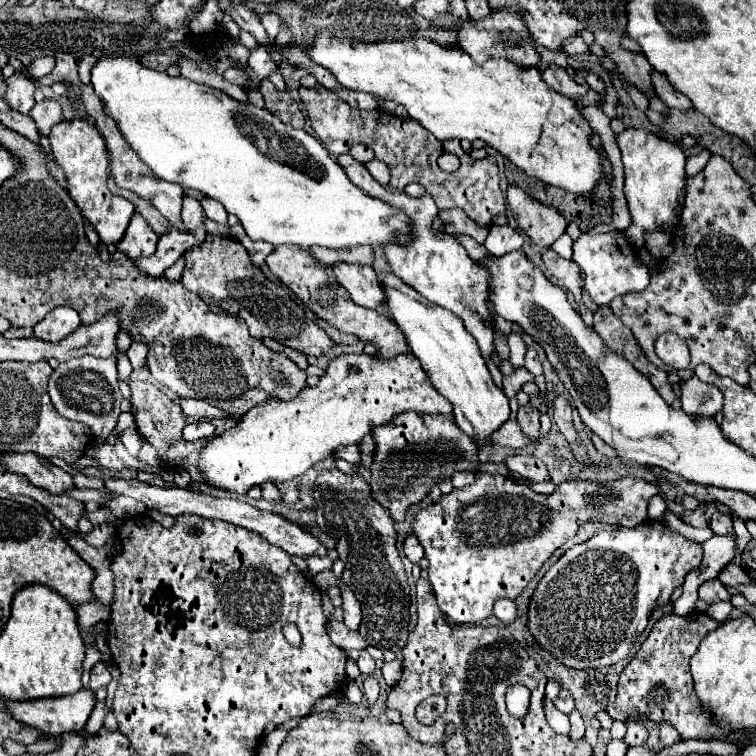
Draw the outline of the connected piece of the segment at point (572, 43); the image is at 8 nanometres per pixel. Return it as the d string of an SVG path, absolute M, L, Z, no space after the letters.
M570 36L570 40L566 40L560 50L568 56L576 56L576 54L586 54L588 46L584 44L584 40L580 36Z

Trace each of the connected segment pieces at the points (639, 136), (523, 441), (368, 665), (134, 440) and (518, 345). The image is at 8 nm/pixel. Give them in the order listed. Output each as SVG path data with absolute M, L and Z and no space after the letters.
M626 128L616 138L622 150L622 162L626 172L624 194L632 214L632 226L626 230L626 238L636 248L640 248L644 246L644 230L658 230L658 226L662 224L678 224L686 186L686 156L678 144L658 138L644 128Z
M518 420L506 422L498 432L494 432L494 440L492 440L492 444L496 444L496 446L510 446L510 448L524 448L530 442L532 442L532 438L528 438L520 430Z
M362 650L358 656L358 666L360 666L362 674L372 674L374 672L374 658L366 650Z
M136 428L124 430L122 436L120 436L120 440L122 440L124 448L128 450L128 454L132 454L132 456L138 456L138 452L140 452L140 448L144 444L144 438L142 438L142 434Z
M510 334L508 336L508 346L510 346L510 358L508 362L512 368L520 368L524 364L524 354L526 354L526 344L520 334Z

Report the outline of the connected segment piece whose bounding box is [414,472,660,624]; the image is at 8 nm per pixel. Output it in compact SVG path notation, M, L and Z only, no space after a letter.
M478 472L478 480L470 486L464 486L462 490L452 490L448 496L442 496L438 504L432 504L424 510L418 512L416 520L414 520L414 534L416 538L420 540L420 544L424 546L424 552L426 552L426 558L430 562L430 568L428 568L428 580L436 592L436 600L438 600L438 608L450 616L454 622L458 624L466 624L466 622L482 622L484 618L488 618L492 614L492 606L498 598L518 598L522 594L522 590L528 586L528 582L536 576L536 572L542 568L542 564L562 546L566 544L570 538L574 538L578 526L582 524L582 520L598 520L598 522L606 522L606 524L614 524L614 526L624 526L624 528L636 528L638 524L646 522L646 504L648 500L658 494L660 488L652 482L646 482L646 480L638 480L638 478L622 478L622 480L616 480L616 482L606 482L606 484L596 484L596 482L564 482L556 488L556 492L552 496L542 496L542 494L536 494L534 490L530 490L528 486L524 484L518 484L516 480L512 480L510 476L498 476L498 474L486 474L486 472Z

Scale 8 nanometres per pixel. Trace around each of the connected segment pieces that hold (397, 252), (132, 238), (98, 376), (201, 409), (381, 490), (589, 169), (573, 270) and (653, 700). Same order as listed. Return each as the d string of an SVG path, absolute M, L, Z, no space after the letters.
M350 154L338 156L336 162L344 168L344 172L352 184L362 188L370 196L378 196L380 200L386 200L388 204L402 208L406 212L406 216L410 216L410 220L414 220L414 224L418 224L418 240L414 240L414 244L410 244L410 248L384 248L386 258L392 266L392 272L402 282L406 282L416 292L420 292L426 300L430 300L430 302L454 312L458 318L462 318L466 330L476 338L482 356L486 358L488 354L492 354L494 324L492 324L490 310L486 306L486 268L478 268L478 264L466 254L466 250L458 244L458 240L454 240L450 234L432 230L432 220L438 214L438 206L432 200L432 196L426 192L422 198L412 198L404 192L402 194L390 192L388 188L380 186L370 176L366 166L356 162Z
M134 214L124 232L124 238L116 244L116 248L124 252L130 260L138 260L152 256L156 252L156 242L156 232L146 224L146 220L142 220L142 216Z
M118 332L118 354L116 356L110 356L110 358L82 356L82 358L60 362L48 384L50 400L54 408L60 412L60 416L90 426L92 434L100 440L106 440L110 436L120 416L122 394L118 390L116 362L118 362L118 356L122 356L128 350L130 344L132 344L132 338L126 332Z
M180 398L180 404L182 404L182 410L186 412L186 416L190 416L190 418L234 418L234 416L206 404L204 400Z
M402 412L384 426L374 426L372 436L376 442L374 460L370 464L372 480L370 490L374 500L384 506L396 522L402 522L412 504L422 502L430 488L440 480L452 478L454 472L474 472L480 464L478 446L444 414Z
M320 30L308 56L330 70L336 80L350 88L382 98L396 100L408 114L418 120L430 134L438 140L484 140L486 146L494 148L506 156L514 166L524 170L528 176L542 180L548 186L564 188L576 196L590 196L598 182L602 180L602 152L590 144L592 128L582 116L578 104L546 86L540 72L530 68L530 72L518 72L510 60L488 60L488 64L474 64L466 52L456 52L456 48L438 46L428 38L406 38L398 42L382 44L362 44L350 40L336 40L328 30Z
M546 250L542 254L542 260L548 268L548 272L556 278L556 282L570 294L574 294L576 304L580 309L580 316L588 326L592 326L592 312L584 306L582 302L583 284L580 282L580 268L576 262L566 260L562 256L558 256L554 250Z
M692 612L690 616L662 616L646 642L636 652L634 660L622 670L618 690L622 698L618 698L614 704L606 708L612 720L620 720L620 714L624 714L624 720L632 714L644 714L652 718L656 724L670 722L682 738L696 738L696 740L728 740L732 734L730 730L722 730L712 722L710 712L702 710L698 704L698 698L694 696L692 686L692 674L690 674L690 658L694 656L698 644L702 638L712 632L718 626L716 620L708 618L704 612Z

